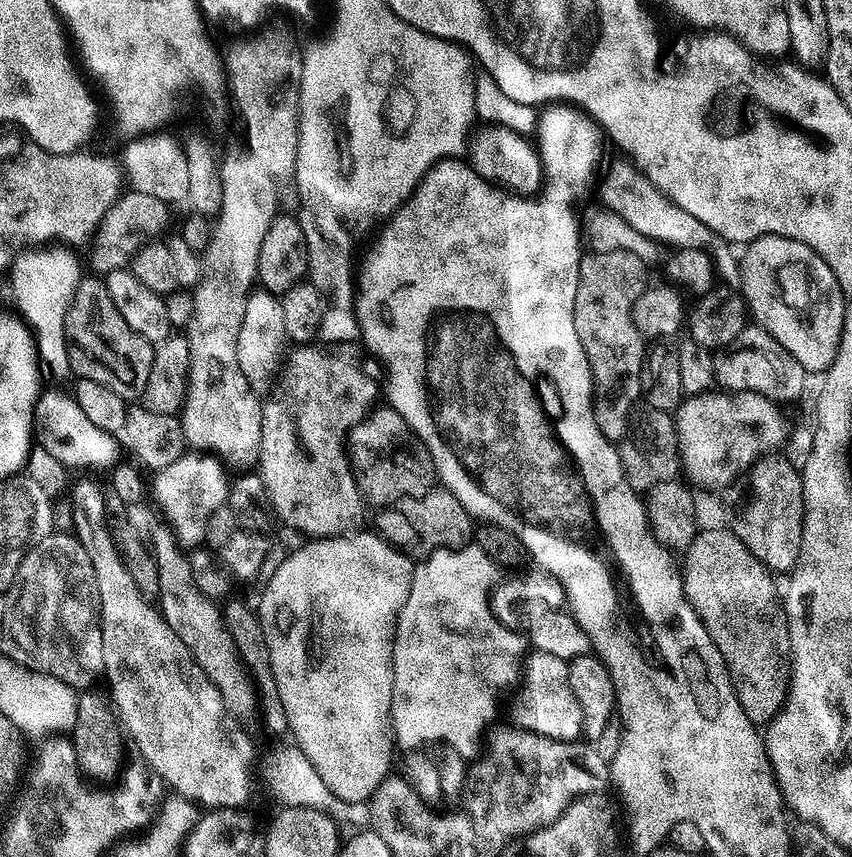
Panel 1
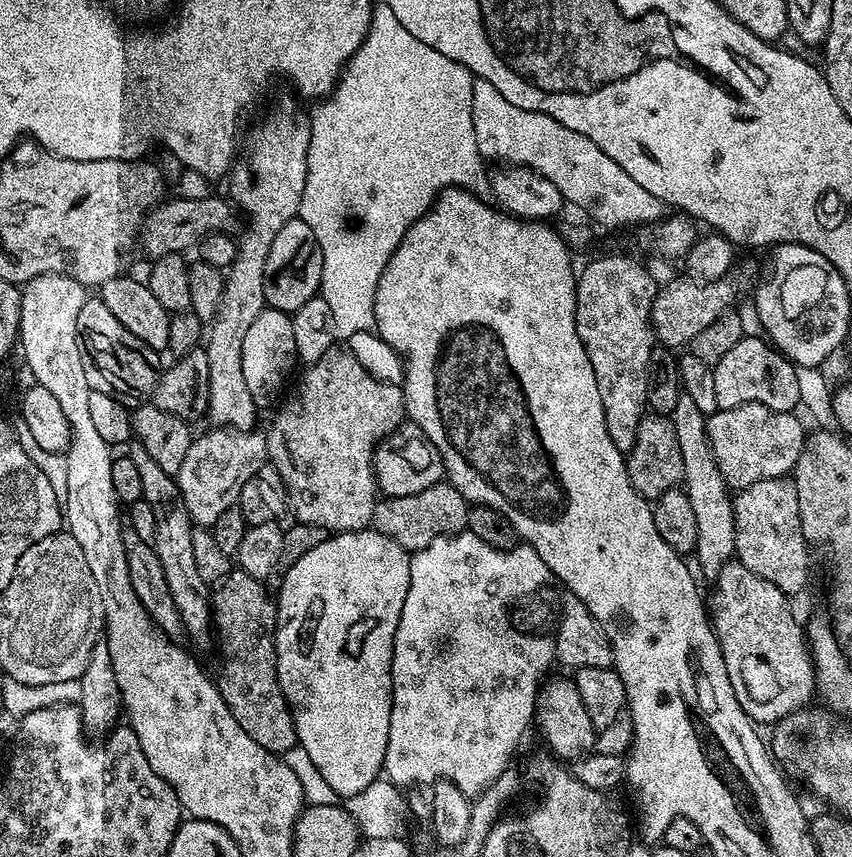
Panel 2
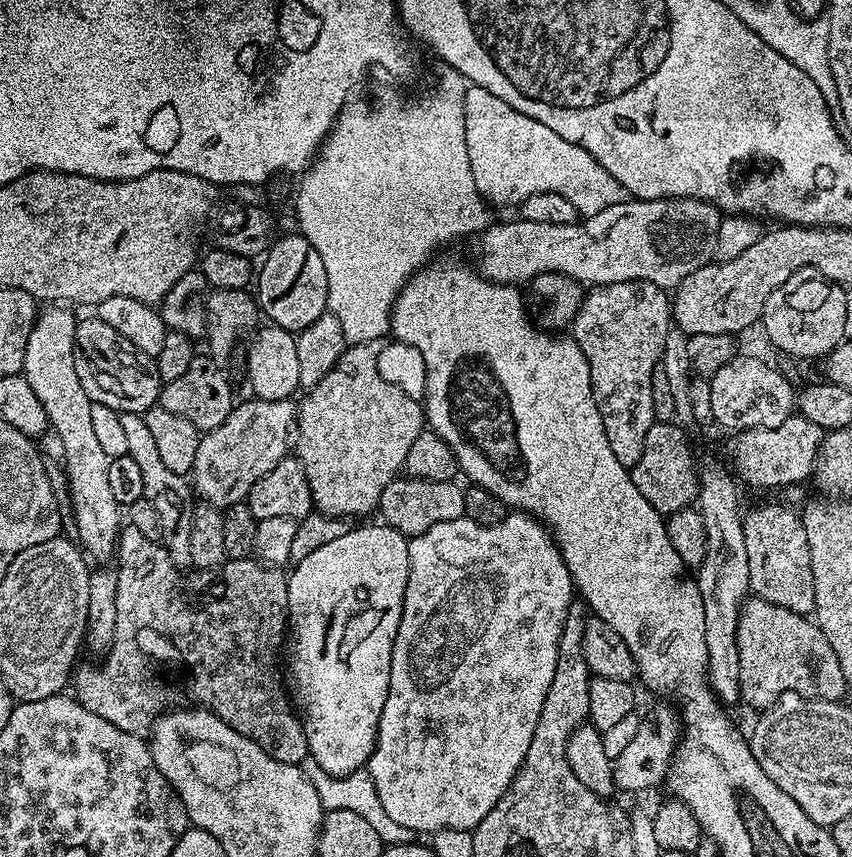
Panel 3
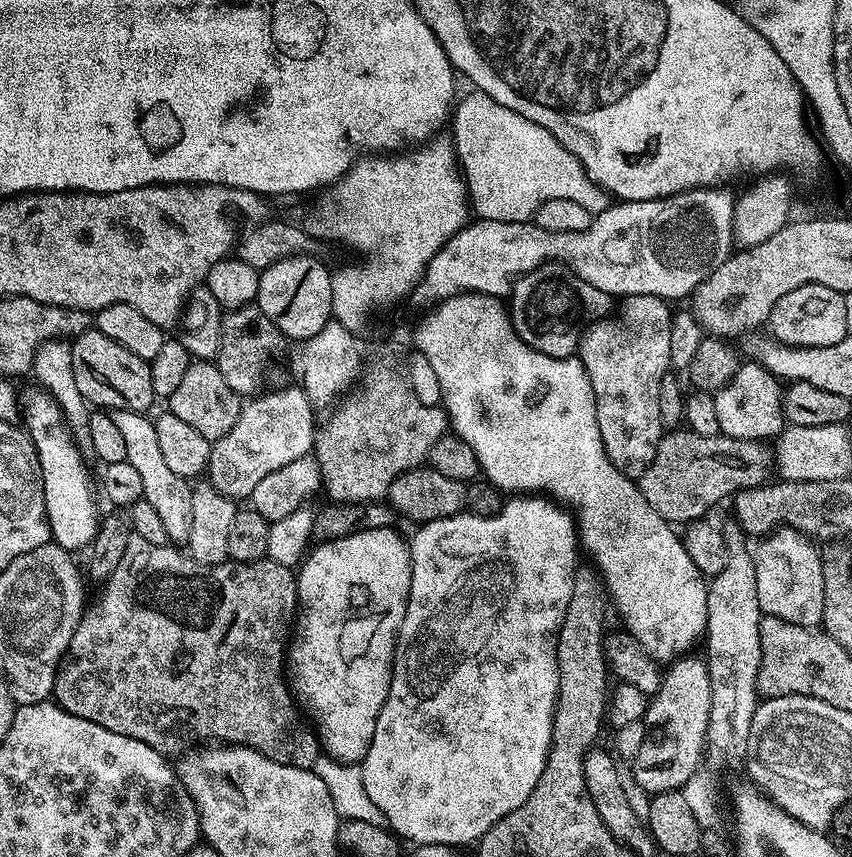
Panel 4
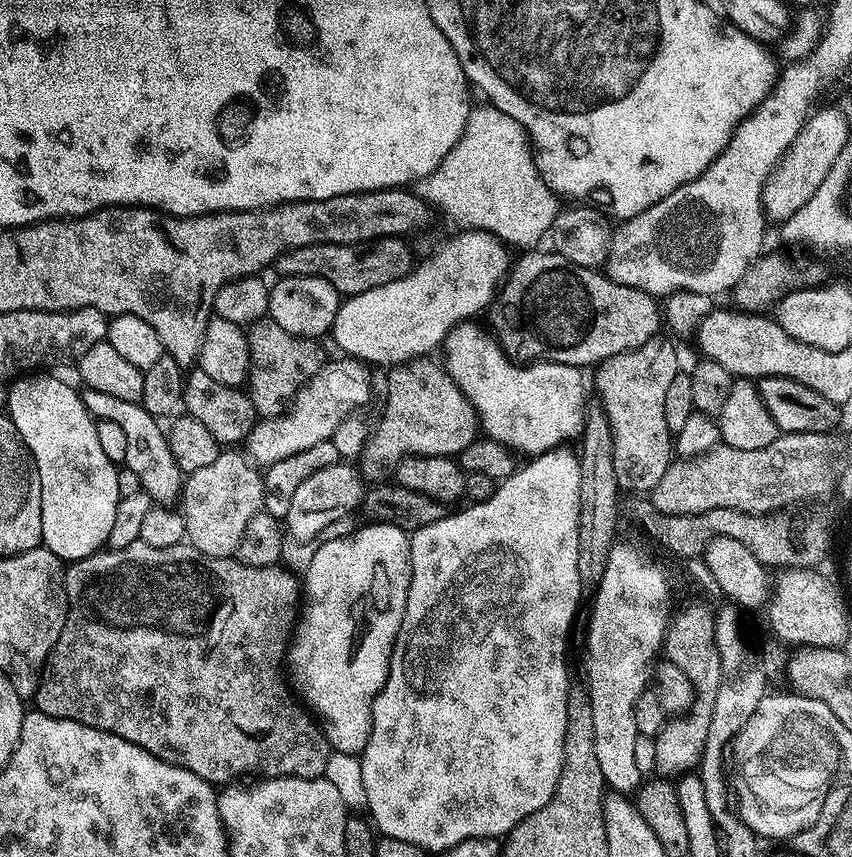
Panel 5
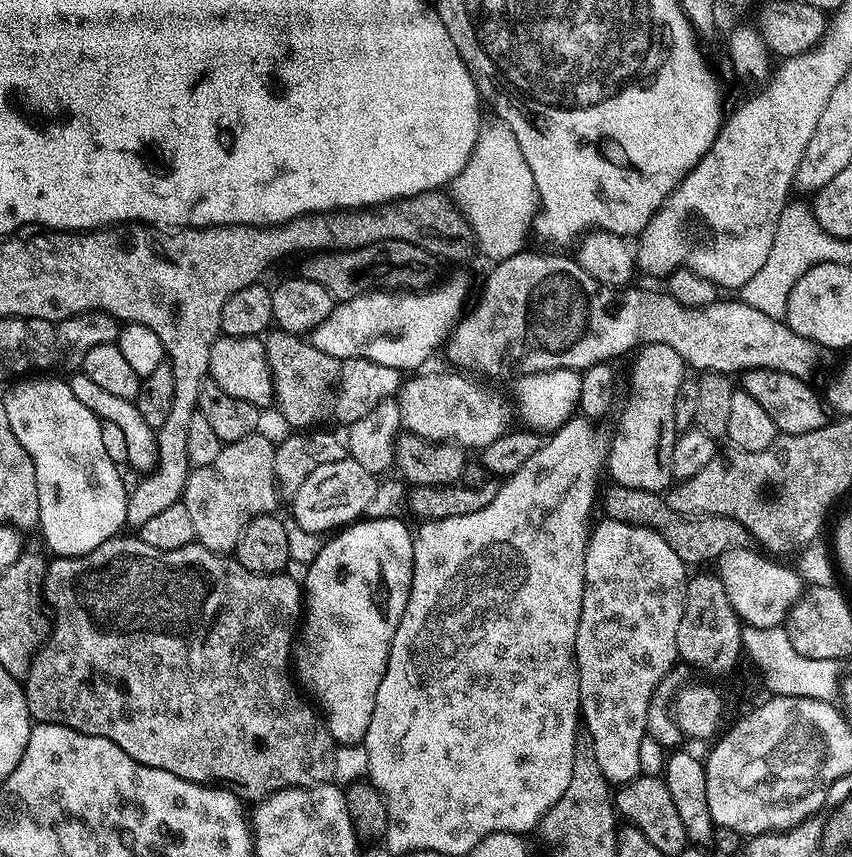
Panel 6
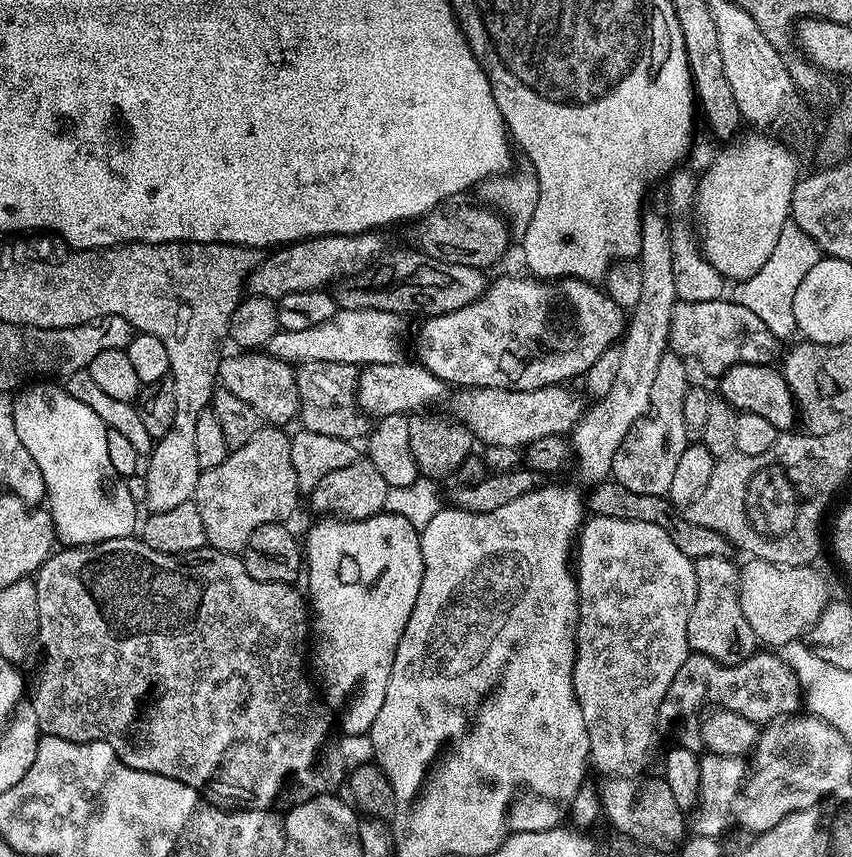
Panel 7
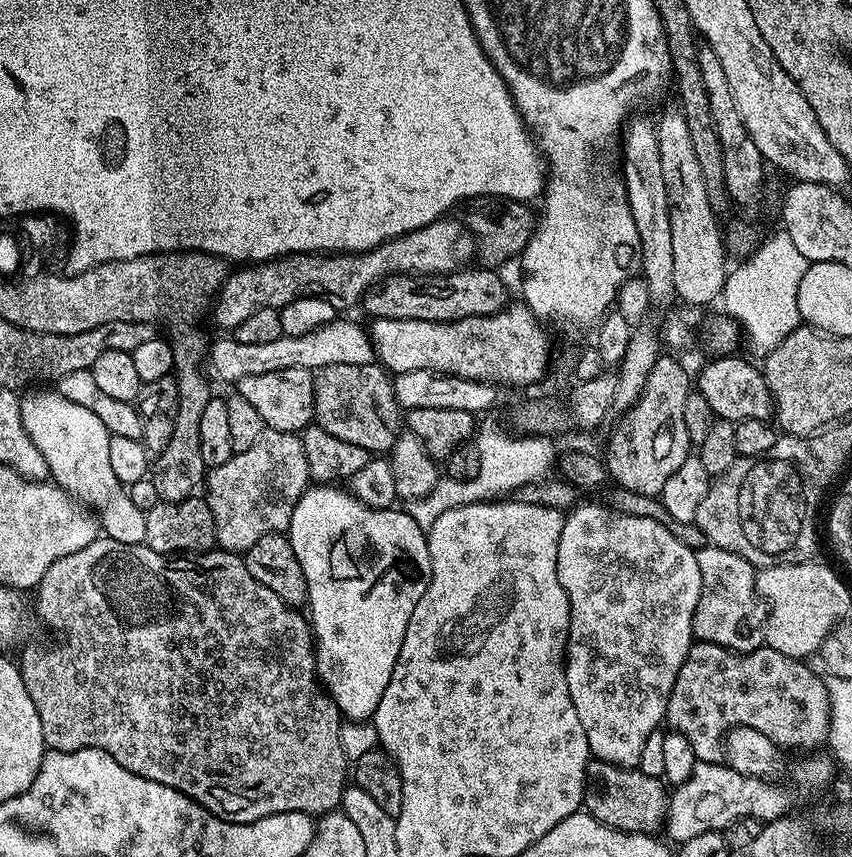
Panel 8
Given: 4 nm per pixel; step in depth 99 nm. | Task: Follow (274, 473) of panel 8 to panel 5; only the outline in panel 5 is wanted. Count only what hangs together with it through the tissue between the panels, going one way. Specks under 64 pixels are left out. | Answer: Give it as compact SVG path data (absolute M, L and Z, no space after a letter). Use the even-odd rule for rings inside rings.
M221 450L214 462L187 473L182 484L178 508L184 517L187 543L210 558L226 560L235 557L246 522L250 522L250 518L264 506L263 475L243 451L236 451L240 450Z

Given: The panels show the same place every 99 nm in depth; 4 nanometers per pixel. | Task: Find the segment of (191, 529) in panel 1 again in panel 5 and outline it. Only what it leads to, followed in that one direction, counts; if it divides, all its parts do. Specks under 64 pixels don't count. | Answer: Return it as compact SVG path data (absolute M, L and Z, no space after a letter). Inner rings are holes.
M344 358L341 361L341 364L325 363L318 374L311 376L308 383L297 390L280 415L257 419L246 439L248 460L267 466L282 458L290 458L290 454L298 454L298 450L307 450L317 442L331 440L342 418L365 407L363 404L372 396L372 384L368 381L369 369L359 360Z

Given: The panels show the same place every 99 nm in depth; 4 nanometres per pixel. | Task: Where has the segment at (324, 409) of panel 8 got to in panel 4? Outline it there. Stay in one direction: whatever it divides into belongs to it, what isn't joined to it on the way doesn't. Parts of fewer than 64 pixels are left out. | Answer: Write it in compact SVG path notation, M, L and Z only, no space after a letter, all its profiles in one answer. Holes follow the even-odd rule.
M255 306L233 308L225 315L222 322L222 342L220 353L217 354L215 364L222 370L222 378L242 398L252 398L265 391L264 379L272 368L272 363L284 352L286 338L262 314L262 310Z

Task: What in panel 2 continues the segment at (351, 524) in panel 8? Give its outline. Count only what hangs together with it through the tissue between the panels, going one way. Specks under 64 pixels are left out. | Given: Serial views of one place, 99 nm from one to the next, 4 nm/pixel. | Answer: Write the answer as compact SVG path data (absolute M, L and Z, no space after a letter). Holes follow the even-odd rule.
M375 530L363 534L343 532L332 534L320 545L306 551L298 561L290 566L290 570L279 581L280 596L276 601L276 669L282 694L286 698L288 708L292 711L292 721L296 727L296 738L299 747L304 747L310 763L316 767L318 775L324 779L324 788L334 790L337 798L347 798L354 794L362 794L366 786L381 779L386 758L386 742L390 738L390 710L392 709L392 655L394 654L394 634L398 630L398 622L402 618L402 602L406 602L406 590L410 590L410 554L398 542L386 538Z

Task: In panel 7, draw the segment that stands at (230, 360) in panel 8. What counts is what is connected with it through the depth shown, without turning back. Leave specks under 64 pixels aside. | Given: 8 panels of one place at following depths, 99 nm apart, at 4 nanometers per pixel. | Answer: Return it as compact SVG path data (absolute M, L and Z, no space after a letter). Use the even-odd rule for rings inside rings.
M339 309L326 322L310 326L307 330L281 330L270 338L267 353L287 364L299 366L306 362L342 362L367 366L370 364L395 364L400 356L400 331L404 324L395 312L382 310Z

